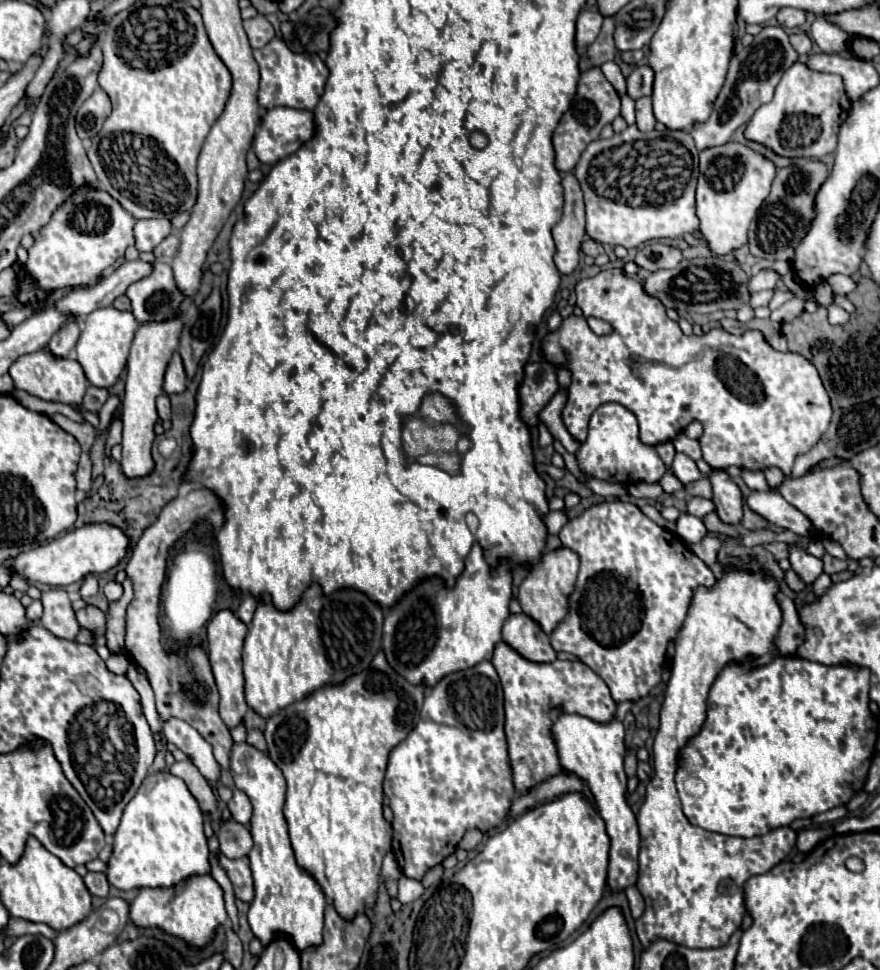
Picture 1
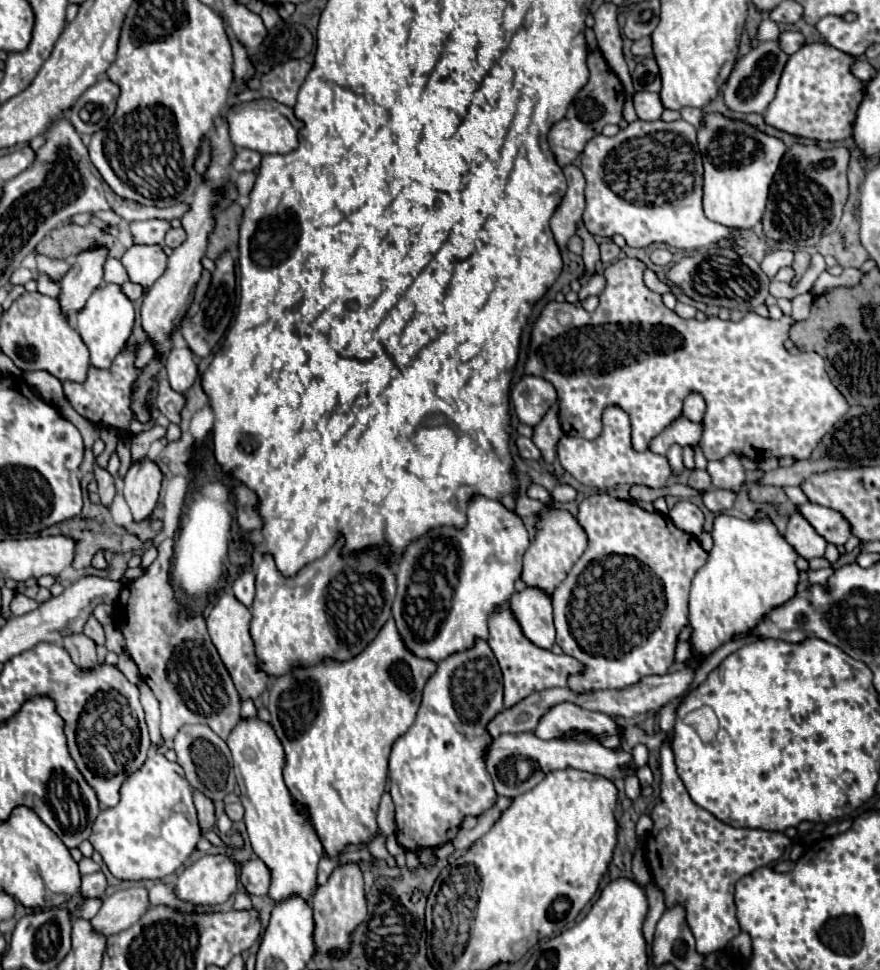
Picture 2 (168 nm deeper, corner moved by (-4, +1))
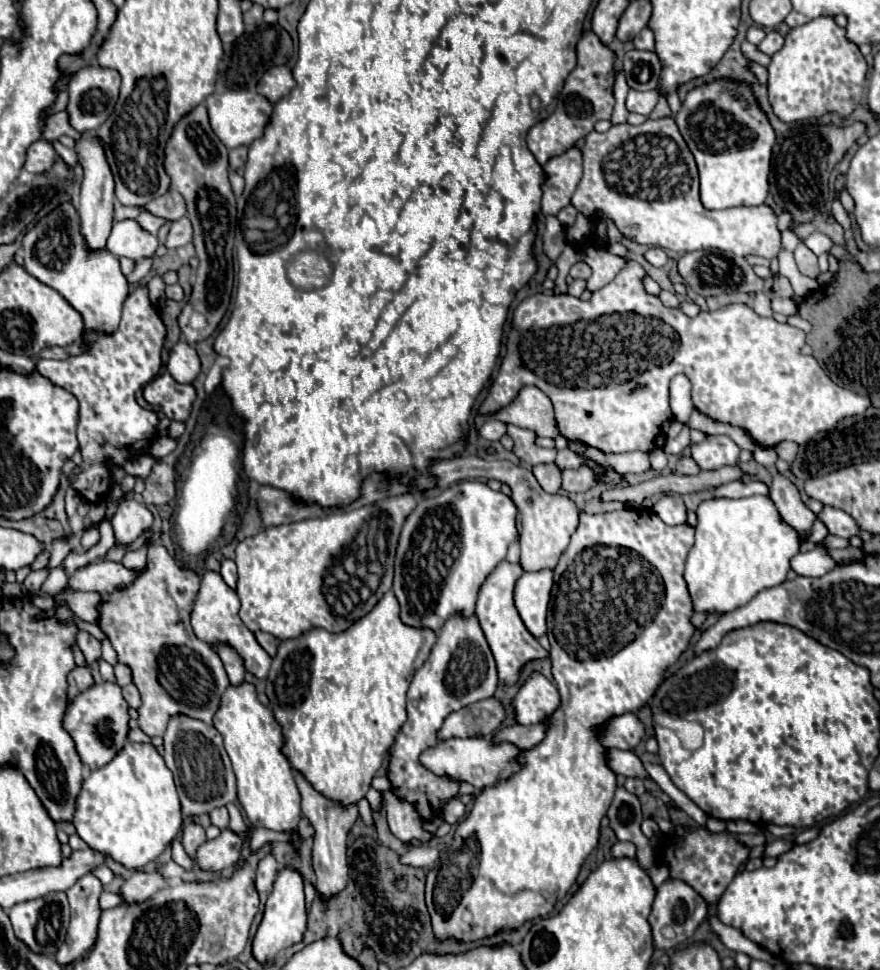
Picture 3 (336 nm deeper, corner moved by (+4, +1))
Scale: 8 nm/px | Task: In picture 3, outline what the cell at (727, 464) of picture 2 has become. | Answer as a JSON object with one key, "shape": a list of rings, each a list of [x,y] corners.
{"shape":[[[711,435],[699,445],[691,445],[691,455],[703,471],[721,469],[725,465],[737,465],[739,453],[741,449],[737,447],[737,443],[725,435]]]}

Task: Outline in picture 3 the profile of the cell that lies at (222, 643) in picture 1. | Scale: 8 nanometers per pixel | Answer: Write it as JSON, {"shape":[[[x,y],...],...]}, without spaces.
{"shape":[[[207,571],[201,579],[201,589],[199,589],[199,595],[197,595],[197,601],[195,601],[195,609],[191,613],[191,625],[193,625],[193,631],[195,635],[209,643],[211,647],[219,645],[219,643],[225,643],[225,645],[231,645],[239,657],[243,657],[243,665],[247,669],[247,673],[251,673],[253,677],[257,679],[265,679],[267,673],[269,673],[269,667],[271,667],[271,655],[255,641],[255,635],[243,625],[241,617],[239,617],[239,597],[233,589],[229,589],[225,585],[225,581],[221,579],[219,573],[213,573],[213,571]]]}

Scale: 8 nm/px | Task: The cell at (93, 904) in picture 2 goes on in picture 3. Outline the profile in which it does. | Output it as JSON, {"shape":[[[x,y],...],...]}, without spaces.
{"shape":[[[103,891],[101,897],[99,897],[99,907],[101,907],[101,911],[111,909],[111,907],[117,907],[119,903],[121,903],[121,897],[115,895],[115,893],[107,893],[107,891]]]}

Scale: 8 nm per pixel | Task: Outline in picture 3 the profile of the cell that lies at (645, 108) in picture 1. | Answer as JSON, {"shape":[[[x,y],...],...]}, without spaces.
{"shape":[[[629,89],[629,95],[627,95],[627,109],[631,113],[639,113],[639,115],[645,115],[649,117],[649,113],[653,111],[653,107],[657,105],[659,101],[659,91],[635,91],[635,89]]]}

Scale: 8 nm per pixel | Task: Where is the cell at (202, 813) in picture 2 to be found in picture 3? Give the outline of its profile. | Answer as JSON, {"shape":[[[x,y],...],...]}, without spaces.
{"shape":[[[185,819],[185,823],[183,823],[183,839],[181,841],[183,841],[183,847],[185,847],[187,855],[193,857],[195,849],[205,843],[205,829],[199,823],[195,823],[193,819]]]}

